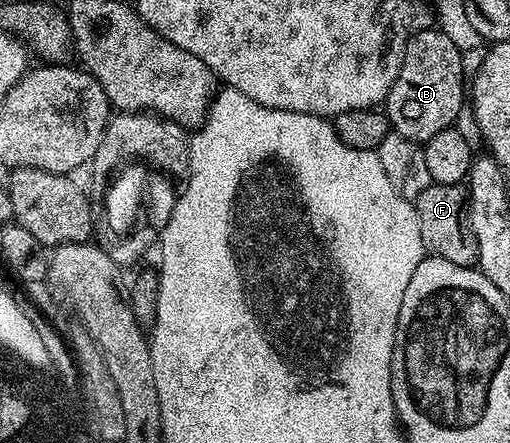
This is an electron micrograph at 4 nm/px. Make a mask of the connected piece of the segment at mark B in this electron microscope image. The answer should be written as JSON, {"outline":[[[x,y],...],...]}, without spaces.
{"outline":[[[438,28],[417,30],[411,35],[403,53],[401,72],[397,76],[385,103],[385,113],[391,121],[394,133],[422,144],[428,142],[433,136],[437,136],[437,132],[452,129],[458,123],[455,121],[458,120],[463,106],[465,110],[463,58],[464,55],[457,48],[457,44],[453,44],[453,40],[449,40],[449,36],[445,36],[443,31]]]}

